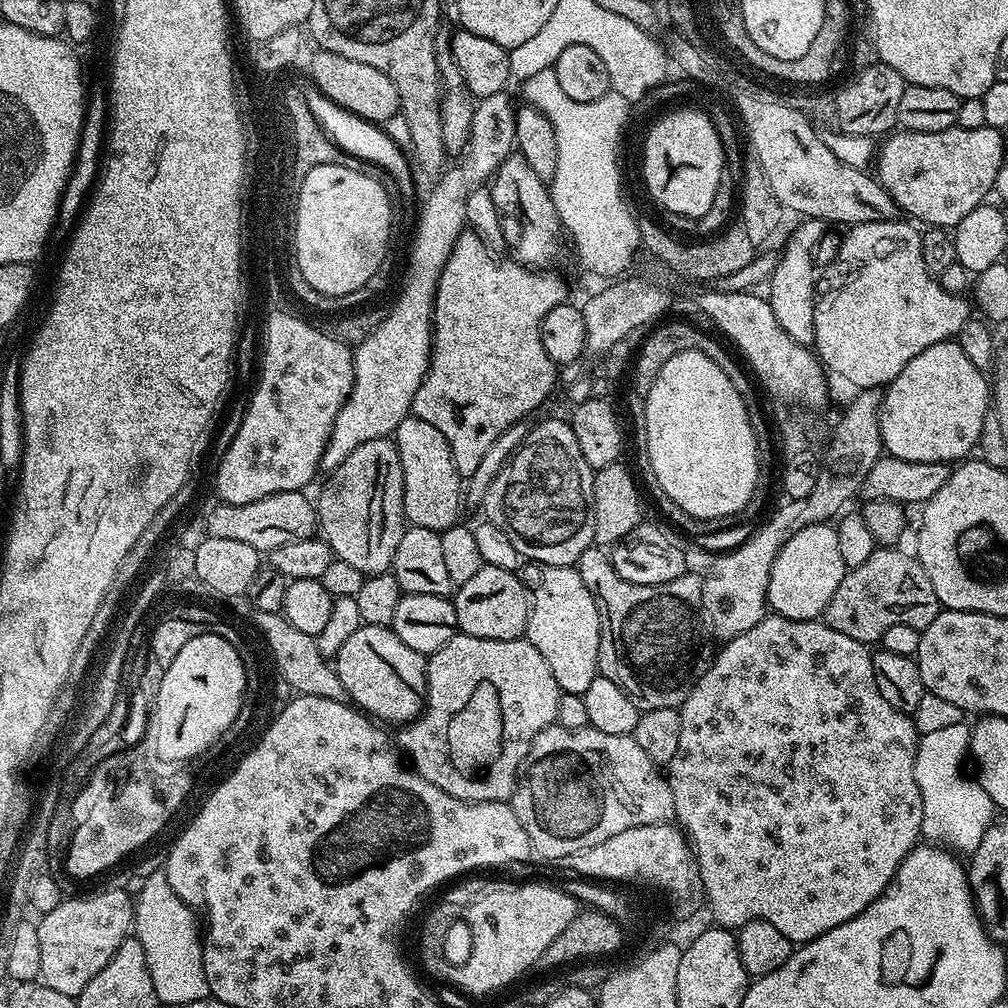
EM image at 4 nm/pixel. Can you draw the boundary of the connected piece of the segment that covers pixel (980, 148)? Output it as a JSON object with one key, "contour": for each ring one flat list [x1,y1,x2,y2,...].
{"contour":[[987,126,978,130,954,127,941,132,896,130,879,141,874,176,905,217,924,226,952,230,970,210,985,203,984,195,992,192,998,166,1006,158,1000,136,1001,129]]}

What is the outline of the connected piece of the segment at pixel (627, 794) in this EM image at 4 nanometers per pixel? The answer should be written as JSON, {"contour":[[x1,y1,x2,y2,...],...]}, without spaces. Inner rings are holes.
{"contour":[[553,726,539,732,516,777,510,803,530,838,533,853,552,862,598,846,598,842,606,842,606,838,614,838,622,830,668,822,676,815,667,775,643,752,636,739,632,735,602,734,602,730,591,726,582,730]]}

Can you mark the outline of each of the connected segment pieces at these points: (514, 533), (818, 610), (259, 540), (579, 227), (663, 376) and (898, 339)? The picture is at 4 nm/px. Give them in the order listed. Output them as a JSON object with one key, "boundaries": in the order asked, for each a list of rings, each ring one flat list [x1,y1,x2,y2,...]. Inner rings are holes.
{"boundaries":[[[567,419,564,420,544,420,537,428,533,427,529,431,526,442,522,442,522,446,508,460,506,466,502,466,502,470,494,478,494,482,489,486,488,493,483,498,482,507,486,515,487,523,498,526,498,530,502,530,502,534,506,534,506,538,510,538,510,542,514,542,514,550,518,550,521,557,525,561,535,562,537,564,549,564,550,566,562,566,567,568,575,565,583,552,594,544,594,486,592,485,592,477,594,470,586,462,586,458,582,458,582,449,578,446,578,438,574,438,574,430,571,423]],[[831,523,811,524,794,534,778,550,768,583,768,608,791,620,823,617,824,607,834,598,846,569,838,546,838,534]],[[303,491,283,492,282,494,270,494,266,498,258,498,258,502,246,502,245,504,217,503,213,512,208,514,207,535,218,538,231,538,233,542,246,542,254,546,261,554,273,552,278,546,286,546,286,542,302,542,313,539,318,532,316,518,316,506,311,499,304,497]],[[555,67,538,70,522,82,524,96,554,126,558,138,558,170,550,181,554,210,563,231,572,235,576,256,596,276,620,278,629,270,632,255,641,247,640,225,624,201,620,185,620,135,628,120,630,102,607,91,596,101,578,102,566,96]],[[701,352,674,354,674,358,670,358,670,362,662,366,662,370,658,370,658,378,654,378,647,396,643,397,642,404,644,404,644,444,648,447,648,464,652,467,653,474,656,475,655,487,661,488,683,512,690,514,695,520,713,520,723,516,732,516,742,511,743,507,750,502,758,482,759,466,755,436,750,420,747,418,746,406,743,405,742,397,737,390,734,390,733,383,726,378,726,374,722,374,722,369,714,366,714,362,710,362,710,358,706,358,706,354]],[[895,218,893,220,856,224,849,227,845,232,848,233,845,234,844,241,841,242,840,249,836,252,836,257,825,266,824,273,822,271,819,273,816,281,816,305,814,306,814,334,816,335,816,343,814,351,820,363,824,365,825,369,833,377,835,377,834,375,841,376,846,383,853,384,853,389,883,389,891,384,894,378,898,378,898,374,902,374,902,370,908,365,910,358,918,358,918,354,922,354,922,350,926,350,938,342,959,337,962,326,970,319,970,312,968,312,968,304,964,301,965,297,963,295,945,290,941,286,939,279,933,273,926,270,926,266,922,262,920,232,915,223,909,222,904,218]]]}

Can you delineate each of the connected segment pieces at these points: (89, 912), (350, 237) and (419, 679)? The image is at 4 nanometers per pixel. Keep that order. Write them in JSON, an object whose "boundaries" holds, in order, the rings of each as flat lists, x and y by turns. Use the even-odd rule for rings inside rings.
{"boundaries":[[[112,888,109,892,100,892,97,896,80,896,77,900,61,899,54,910,43,913,39,917,36,929,38,930,38,942,42,949,42,970,40,980,50,986,50,990,58,990,58,994,79,997,82,990,86,990,88,983,93,980,114,958,118,946,122,946,124,940,129,939,133,931,133,897,127,896,120,888]],[[315,166,306,174,300,188,300,197,298,198,296,208,296,264,300,268,302,278,305,279,307,287,318,290,322,294,331,296,341,296,350,294,350,290,358,290,365,286,371,285,372,275,380,268,380,263,384,260,384,255,388,252,388,239,392,236,392,212,394,206,388,200,386,190,374,182,374,178,366,178,366,174,358,174,355,170,346,170,342,166]],[[361,624,354,634,350,634,350,638,346,638,346,642,342,642,342,650,334,657,334,667,348,700,359,711,385,725,406,725,424,710,428,695,425,653,410,650,410,646,406,646,406,642,402,642,391,627]]]}

